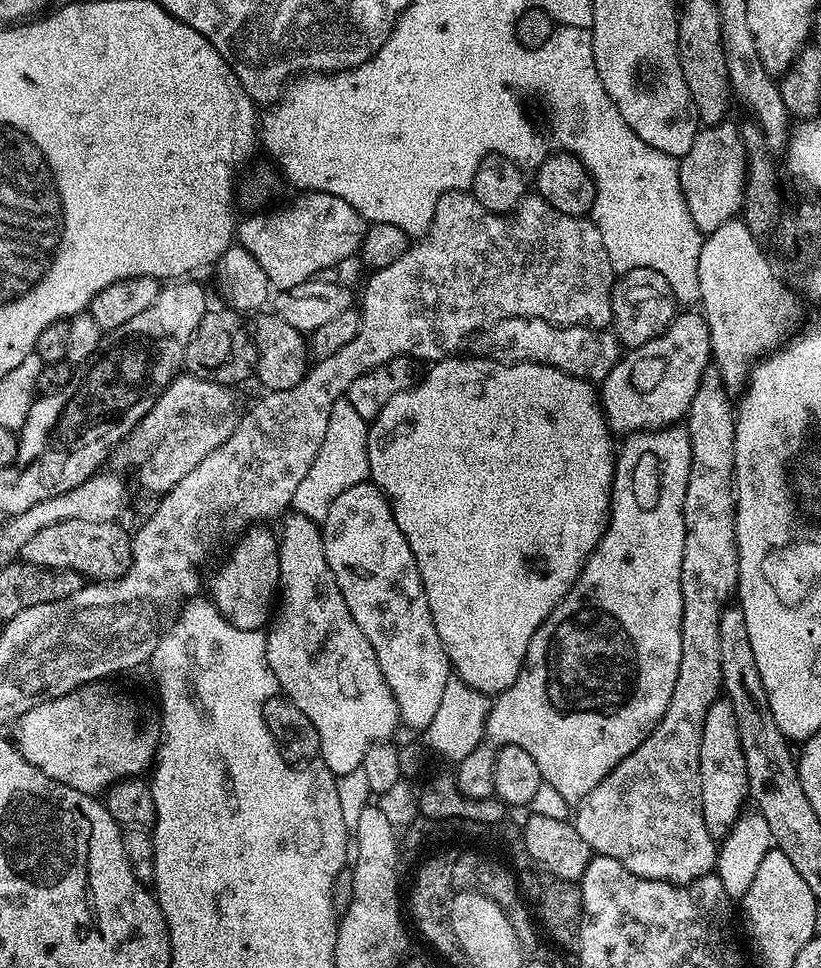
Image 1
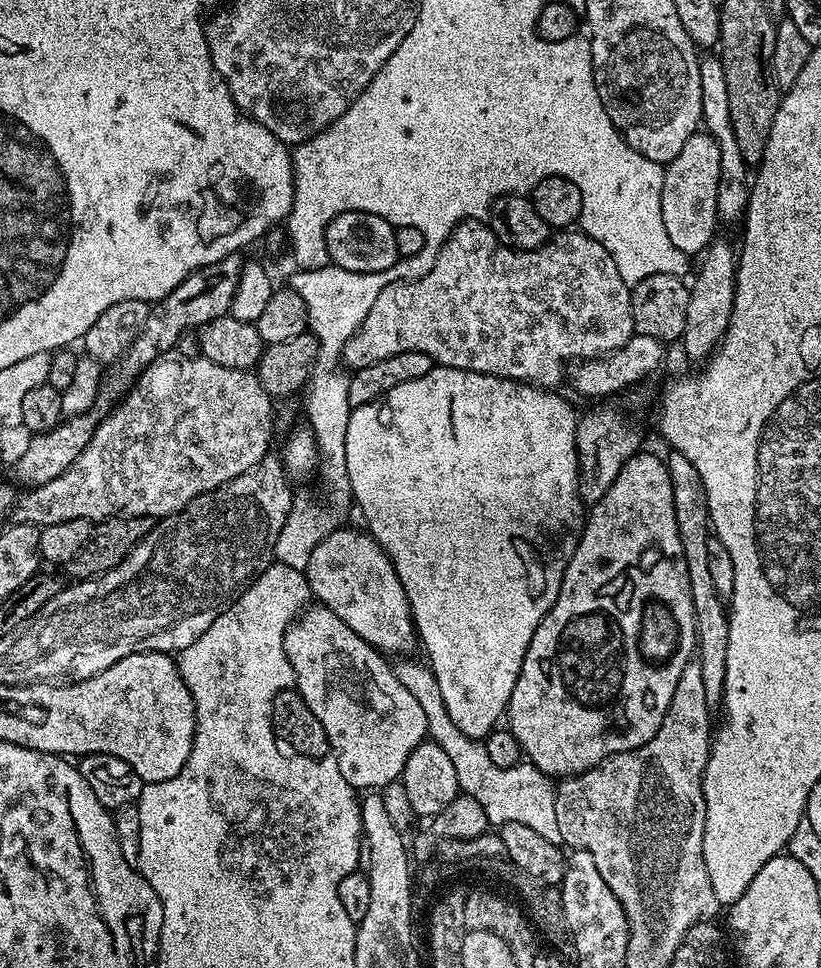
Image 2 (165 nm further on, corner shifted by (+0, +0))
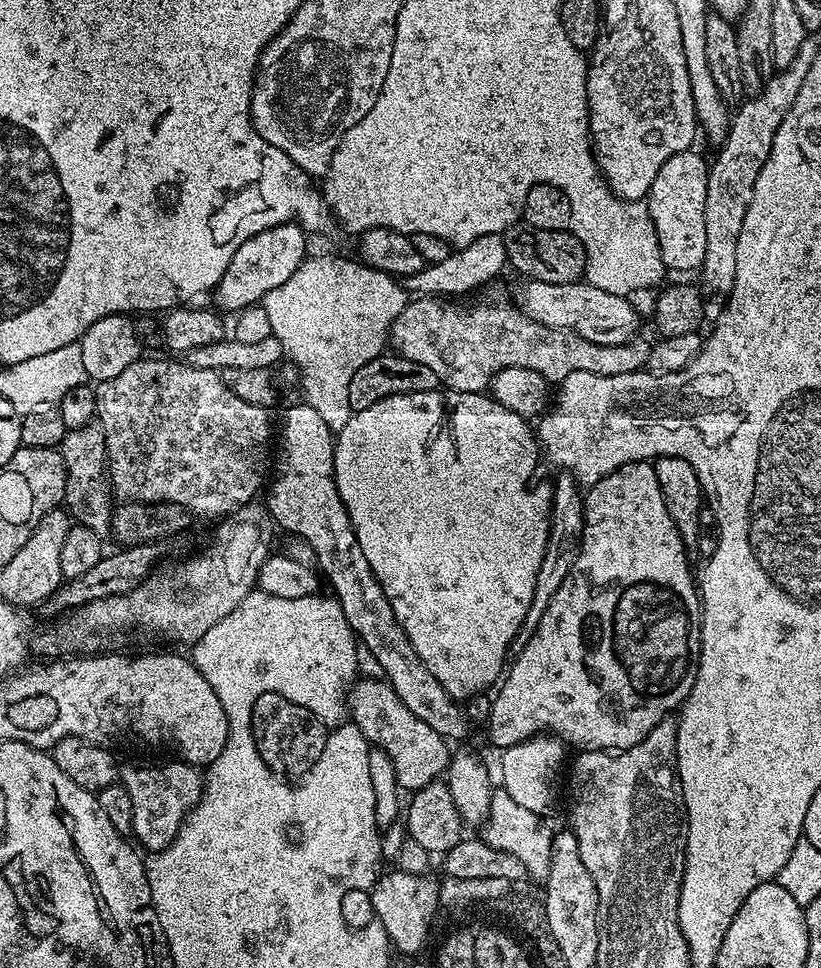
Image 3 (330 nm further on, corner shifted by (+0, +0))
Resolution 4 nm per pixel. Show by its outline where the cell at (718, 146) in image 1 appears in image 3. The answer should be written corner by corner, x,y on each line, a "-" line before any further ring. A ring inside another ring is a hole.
696,150
679,152
670,158
650,186
646,197
649,218
657,232
662,262
673,272
693,272
706,258
706,186
710,164

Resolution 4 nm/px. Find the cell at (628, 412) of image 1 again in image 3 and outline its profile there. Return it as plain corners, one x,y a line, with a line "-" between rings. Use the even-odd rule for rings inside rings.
561,471
559,476
560,481
555,481
552,484
552,513
548,527
548,541
546,550
542,554
542,566
538,570
538,578
534,581
534,598
530,602
526,618
523,619
513,640
515,651
525,648
525,644
537,628
538,622
542,620
546,608
550,606
550,600
554,598
554,594
558,594
558,586
562,586
562,582
566,582
566,574
570,574
570,570
574,566
574,558
578,558
578,550
584,537
584,502
581,493
576,493
578,485
570,472

